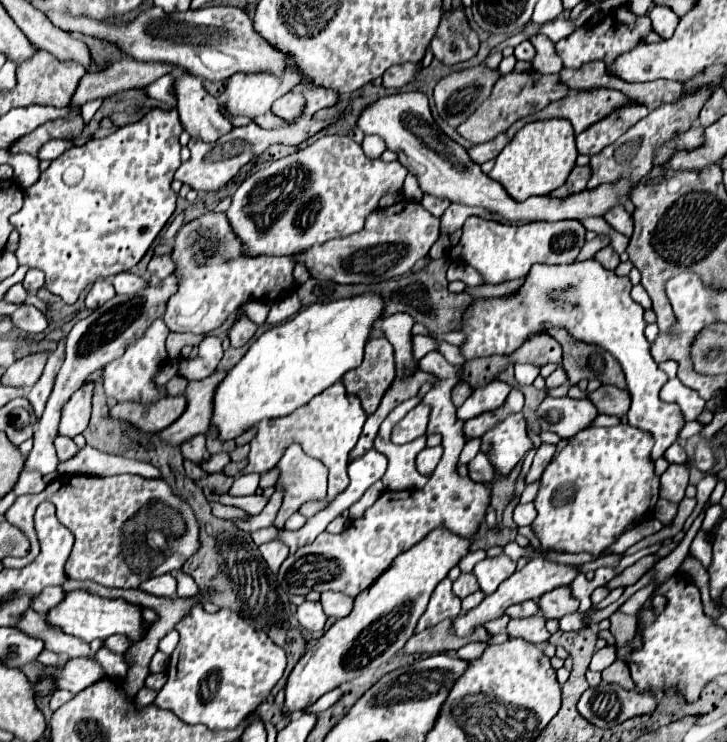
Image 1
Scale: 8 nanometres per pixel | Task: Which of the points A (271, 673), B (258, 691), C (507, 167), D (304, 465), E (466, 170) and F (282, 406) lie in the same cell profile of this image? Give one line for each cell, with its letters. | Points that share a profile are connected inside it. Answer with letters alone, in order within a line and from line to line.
A B
C
D
E
F

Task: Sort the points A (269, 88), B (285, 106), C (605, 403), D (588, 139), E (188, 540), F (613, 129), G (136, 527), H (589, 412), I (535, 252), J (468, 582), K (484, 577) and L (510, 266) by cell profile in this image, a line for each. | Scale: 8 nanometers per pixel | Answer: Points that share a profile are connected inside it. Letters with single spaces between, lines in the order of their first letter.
A
B
C
D F
E G
H
I L
J
K

